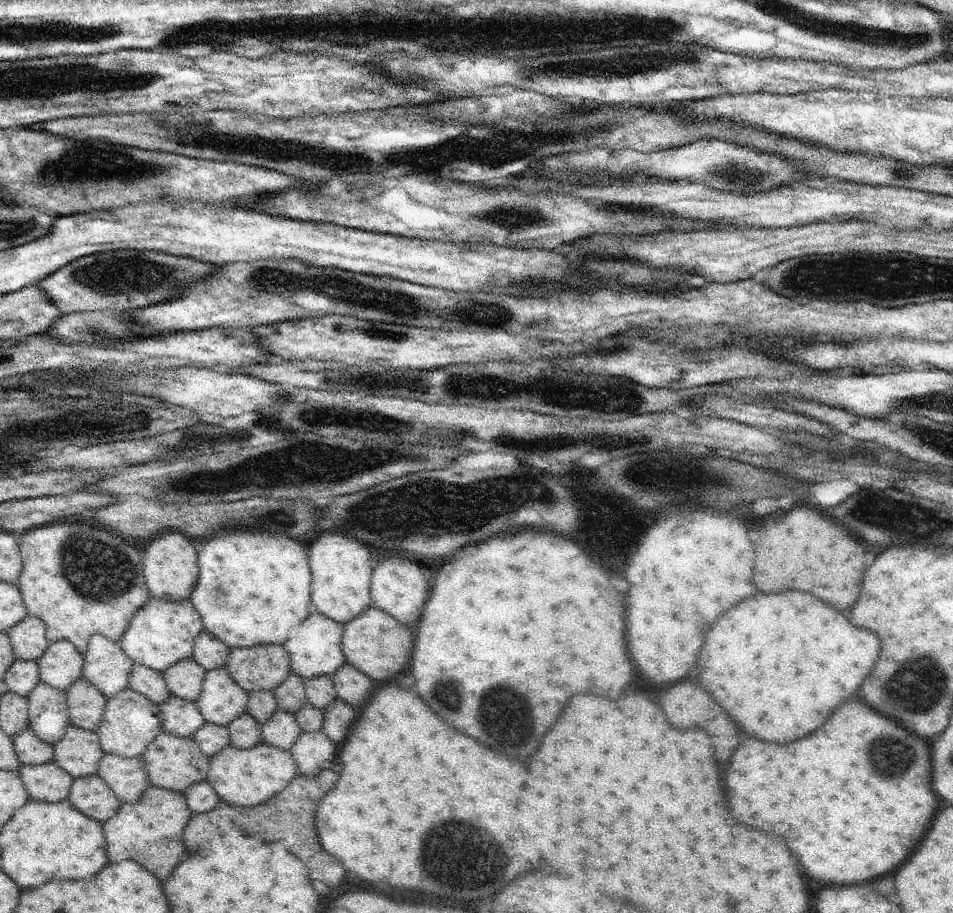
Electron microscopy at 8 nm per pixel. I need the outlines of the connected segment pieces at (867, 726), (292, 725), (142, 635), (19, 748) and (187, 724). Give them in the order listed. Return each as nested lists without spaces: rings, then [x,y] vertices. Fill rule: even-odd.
[[[844,702],[818,730],[814,730],[808,738],[796,740],[792,744],[764,744],[756,738],[748,738],[742,742],[736,750],[736,754],[730,760],[730,766],[726,768],[726,792],[728,792],[728,808],[730,814],[736,818],[740,824],[748,824],[754,828],[770,828],[778,836],[784,838],[792,854],[796,854],[796,862],[804,866],[804,874],[812,878],[812,882],[820,882],[820,886],[852,886],[852,884],[862,884],[874,878],[880,878],[888,872],[894,872],[894,866],[898,868],[902,862],[906,862],[908,854],[914,852],[922,836],[926,834],[930,826],[930,814],[932,818],[936,816],[936,792],[930,788],[928,790],[928,758],[930,750],[922,738],[916,738],[916,734],[910,734],[908,730],[900,728],[896,722],[890,722],[882,714],[876,714],[870,710],[870,706],[864,706],[864,702]]]
[[[276,710],[261,725],[262,741],[280,750],[291,750],[302,732],[295,715],[282,712],[282,710]]]
[[[152,594],[146,604],[132,616],[122,634],[119,645],[135,664],[148,666],[164,673],[170,666],[193,654],[194,639],[204,630],[201,616],[189,598],[184,600],[158,600]]]
[[[30,726],[14,737],[14,748],[22,765],[40,765],[53,760],[54,747],[42,742]]]
[[[171,695],[159,707],[164,716],[163,731],[174,736],[194,736],[205,722],[197,702],[190,702],[182,697]]]

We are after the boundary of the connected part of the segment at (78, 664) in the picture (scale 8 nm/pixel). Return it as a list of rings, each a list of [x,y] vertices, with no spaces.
[[[62,638],[50,642],[37,663],[39,680],[56,690],[66,692],[78,678],[82,677],[84,657],[72,642]]]

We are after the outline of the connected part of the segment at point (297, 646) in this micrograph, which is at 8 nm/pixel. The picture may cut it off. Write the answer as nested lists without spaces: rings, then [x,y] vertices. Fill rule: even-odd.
[[[311,610],[310,616],[290,630],[290,638],[283,646],[288,651],[291,660],[291,672],[299,674],[304,680],[316,676],[332,676],[344,662],[346,657],[342,652],[341,638],[344,627],[332,618]],[[298,628],[298,630],[294,630]]]

